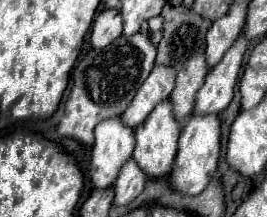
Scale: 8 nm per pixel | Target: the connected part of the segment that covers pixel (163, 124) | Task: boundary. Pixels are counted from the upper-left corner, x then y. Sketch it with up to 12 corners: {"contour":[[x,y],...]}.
{"contour":[[162,100],[136,128],[132,158],[148,178],[170,174],[180,126]]}

